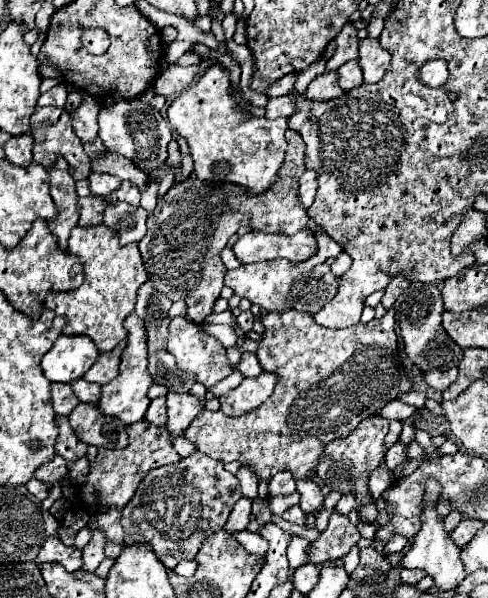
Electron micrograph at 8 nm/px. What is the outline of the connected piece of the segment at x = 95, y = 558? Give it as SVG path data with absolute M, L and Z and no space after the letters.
M92 529L92 539L90 539L90 543L82 549L82 559L84 559L84 567L82 569L86 569L86 571L94 571L104 559L106 559L106 555L104 555L104 545L108 543L108 539L106 539L106 535L100 531L100 529Z

